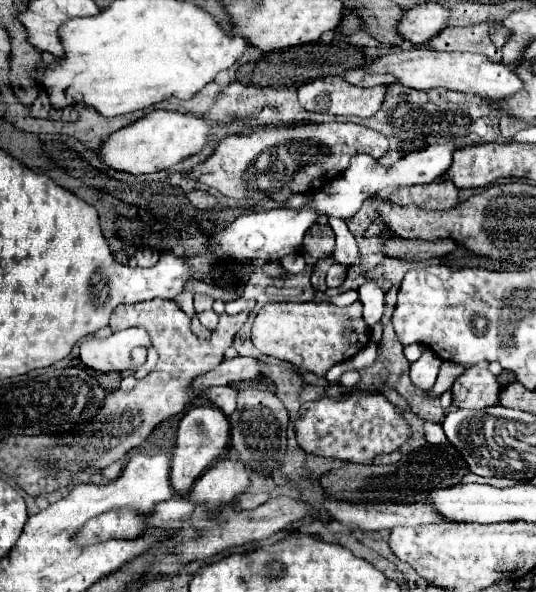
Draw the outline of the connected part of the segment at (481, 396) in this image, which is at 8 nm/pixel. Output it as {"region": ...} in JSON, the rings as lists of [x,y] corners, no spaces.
{"region":[[[470,366],[452,386],[452,402],[458,408],[488,408],[498,404],[500,384],[496,376],[482,366]]]}

